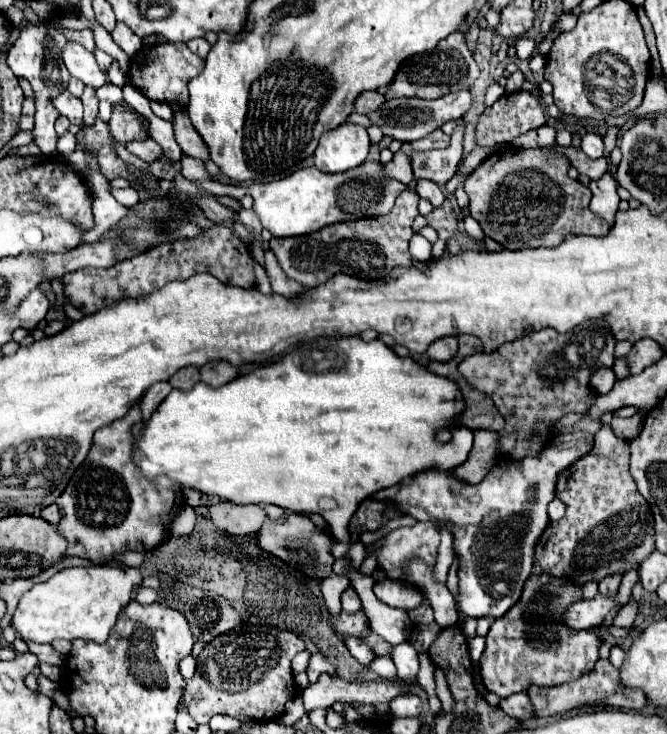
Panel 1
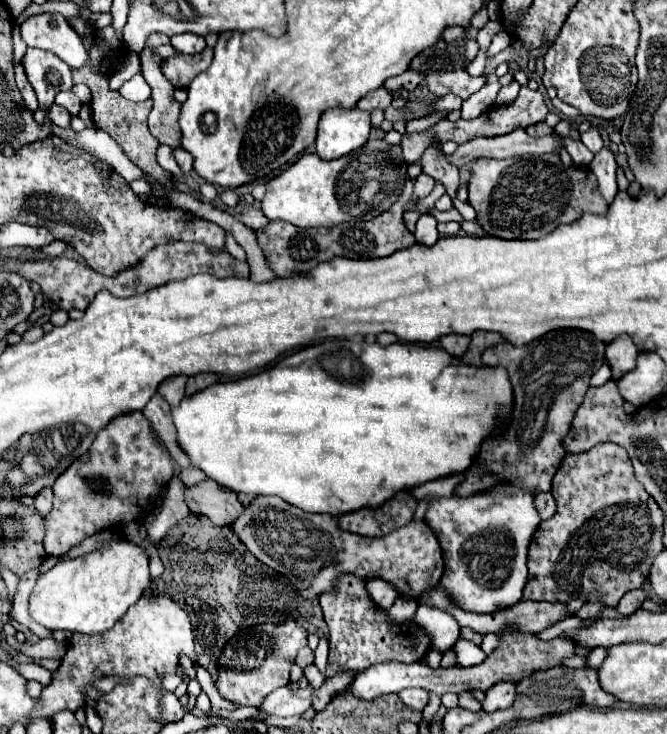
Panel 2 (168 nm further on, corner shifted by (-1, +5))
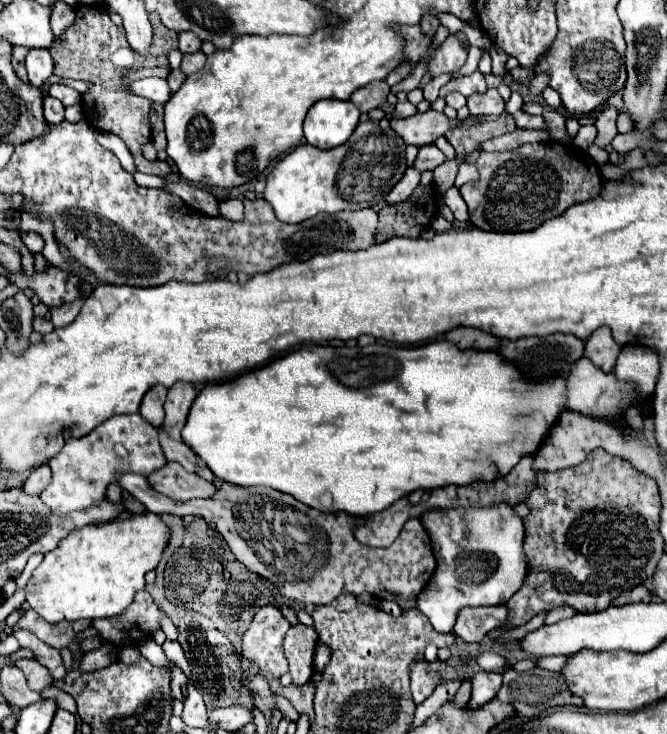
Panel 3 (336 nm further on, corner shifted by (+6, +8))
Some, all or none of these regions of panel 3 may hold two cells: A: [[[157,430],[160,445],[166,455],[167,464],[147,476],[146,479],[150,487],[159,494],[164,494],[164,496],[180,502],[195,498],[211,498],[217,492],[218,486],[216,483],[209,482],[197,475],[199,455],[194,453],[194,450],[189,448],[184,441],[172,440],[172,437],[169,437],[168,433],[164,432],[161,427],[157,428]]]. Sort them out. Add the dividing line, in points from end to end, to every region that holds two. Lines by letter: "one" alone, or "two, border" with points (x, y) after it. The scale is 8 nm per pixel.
A: two, border (167, 461), (173, 460), (178, 462), (187, 471), (196, 473)

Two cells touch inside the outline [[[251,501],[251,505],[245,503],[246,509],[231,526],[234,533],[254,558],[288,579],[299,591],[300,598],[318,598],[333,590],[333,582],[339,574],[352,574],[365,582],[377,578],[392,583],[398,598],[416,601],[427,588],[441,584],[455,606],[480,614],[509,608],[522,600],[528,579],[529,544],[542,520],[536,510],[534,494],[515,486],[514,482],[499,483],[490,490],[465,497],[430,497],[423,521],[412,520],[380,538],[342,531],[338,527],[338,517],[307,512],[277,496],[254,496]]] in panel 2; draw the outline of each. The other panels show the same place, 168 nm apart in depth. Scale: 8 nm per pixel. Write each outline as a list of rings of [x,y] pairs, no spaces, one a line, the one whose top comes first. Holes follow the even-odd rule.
[[[503,482],[474,495],[460,497],[430,497],[424,521],[434,531],[444,556],[444,573],[440,584],[450,601],[464,611],[489,614],[509,608],[522,600],[528,579],[528,550],[532,537],[541,523],[534,494],[514,482]]]
[[[254,496],[251,501],[251,505],[245,503],[246,509],[231,526],[234,533],[239,536],[254,558],[259,559],[260,563],[284,579],[288,579],[288,582],[299,591],[300,598],[318,598],[322,593],[332,591],[333,582],[339,574],[356,575],[365,582],[374,578],[381,579],[392,583],[398,591],[398,598],[416,601],[427,588],[440,584],[445,568],[443,551],[434,531],[424,520],[412,520],[380,538],[368,538],[339,529],[338,517],[307,512],[277,496]]]

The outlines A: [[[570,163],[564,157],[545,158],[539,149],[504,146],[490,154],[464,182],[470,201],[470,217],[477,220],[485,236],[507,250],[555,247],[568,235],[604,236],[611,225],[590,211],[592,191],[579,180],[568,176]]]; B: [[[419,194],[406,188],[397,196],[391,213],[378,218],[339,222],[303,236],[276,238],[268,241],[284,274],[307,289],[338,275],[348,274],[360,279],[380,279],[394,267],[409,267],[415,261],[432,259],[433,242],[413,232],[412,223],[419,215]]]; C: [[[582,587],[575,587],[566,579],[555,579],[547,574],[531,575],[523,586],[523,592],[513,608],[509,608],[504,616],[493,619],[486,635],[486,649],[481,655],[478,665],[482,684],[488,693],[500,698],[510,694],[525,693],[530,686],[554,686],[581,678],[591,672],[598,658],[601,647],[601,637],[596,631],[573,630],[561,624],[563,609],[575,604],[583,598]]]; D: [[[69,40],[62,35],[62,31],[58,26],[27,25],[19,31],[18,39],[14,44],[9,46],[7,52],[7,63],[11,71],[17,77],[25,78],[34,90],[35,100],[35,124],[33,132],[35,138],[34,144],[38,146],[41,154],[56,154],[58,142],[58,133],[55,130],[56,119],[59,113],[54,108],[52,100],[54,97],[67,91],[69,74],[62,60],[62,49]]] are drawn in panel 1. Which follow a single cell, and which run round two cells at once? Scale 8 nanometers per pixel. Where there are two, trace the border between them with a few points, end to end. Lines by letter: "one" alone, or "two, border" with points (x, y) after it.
A: one
B: two, border (414, 232), (408, 242), (408, 251), (414, 261)
C: one
D: one

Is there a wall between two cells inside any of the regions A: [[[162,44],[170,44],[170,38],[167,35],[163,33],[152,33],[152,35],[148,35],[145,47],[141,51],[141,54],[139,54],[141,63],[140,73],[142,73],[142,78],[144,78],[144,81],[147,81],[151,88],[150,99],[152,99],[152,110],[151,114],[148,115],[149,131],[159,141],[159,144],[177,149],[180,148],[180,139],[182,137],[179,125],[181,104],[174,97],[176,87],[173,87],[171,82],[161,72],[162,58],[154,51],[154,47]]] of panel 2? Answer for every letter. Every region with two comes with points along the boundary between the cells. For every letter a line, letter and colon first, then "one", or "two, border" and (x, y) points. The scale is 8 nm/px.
A: one

